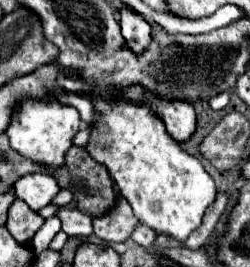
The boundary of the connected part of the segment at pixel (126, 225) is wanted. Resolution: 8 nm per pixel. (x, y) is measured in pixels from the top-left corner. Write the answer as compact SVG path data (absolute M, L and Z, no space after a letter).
M122 196L116 198L116 210L112 214L98 216L92 222L94 234L108 244L126 242L130 238L130 234L134 232L136 224L138 224L138 218L132 214L130 204Z

